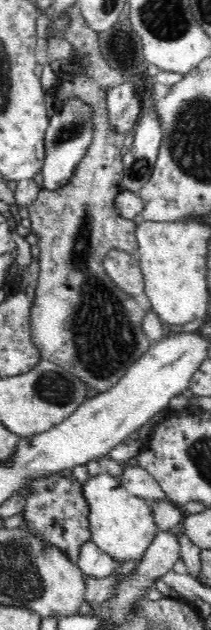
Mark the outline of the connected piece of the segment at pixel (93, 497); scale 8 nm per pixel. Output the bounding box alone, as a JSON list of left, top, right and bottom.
[82,470,159,565]

